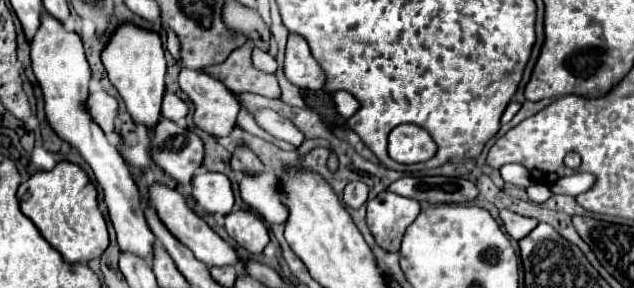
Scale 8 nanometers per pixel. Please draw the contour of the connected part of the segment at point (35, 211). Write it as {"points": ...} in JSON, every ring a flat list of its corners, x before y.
{"points":[[63,160,49,172,35,172,19,186,17,196,23,214,39,228,43,238,63,256,63,260,71,264,89,262,99,258,109,246,105,218,97,204,97,188,77,164]]}

